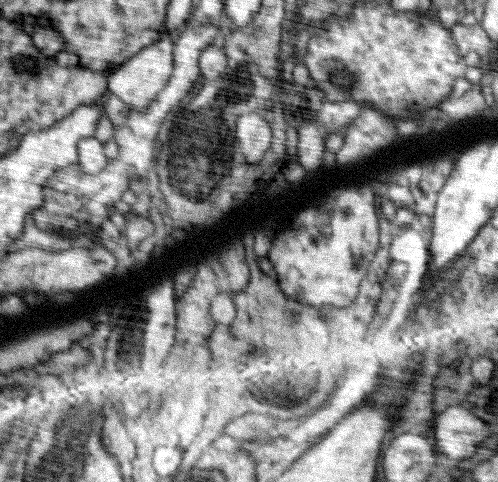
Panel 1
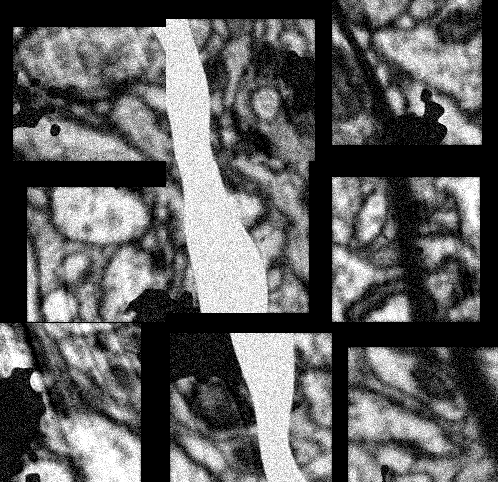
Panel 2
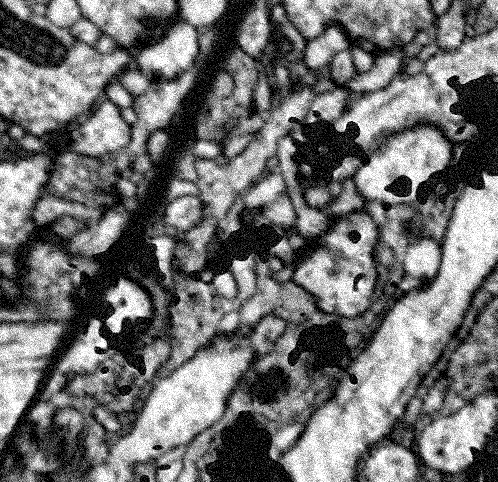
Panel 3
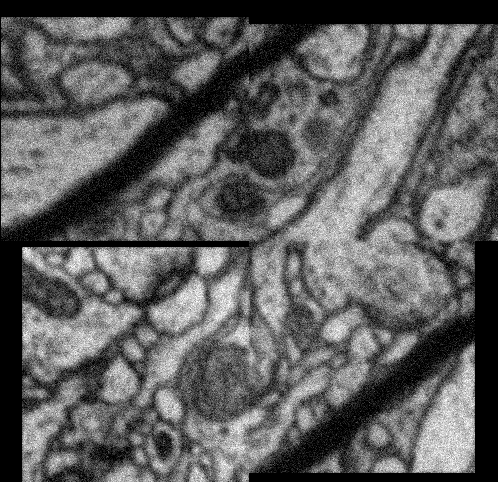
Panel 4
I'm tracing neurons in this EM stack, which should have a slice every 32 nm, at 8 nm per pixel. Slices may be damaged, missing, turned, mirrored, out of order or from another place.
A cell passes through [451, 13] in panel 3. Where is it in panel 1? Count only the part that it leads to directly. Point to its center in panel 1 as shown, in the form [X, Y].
[468, 108]

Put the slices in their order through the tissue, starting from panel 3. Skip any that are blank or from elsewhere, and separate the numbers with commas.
3, 4, 2, 1

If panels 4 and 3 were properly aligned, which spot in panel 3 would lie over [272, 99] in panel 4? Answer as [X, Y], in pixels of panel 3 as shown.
[274, 333]

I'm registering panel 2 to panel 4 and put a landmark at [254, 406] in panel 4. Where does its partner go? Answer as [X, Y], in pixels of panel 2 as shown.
[260, 153]

